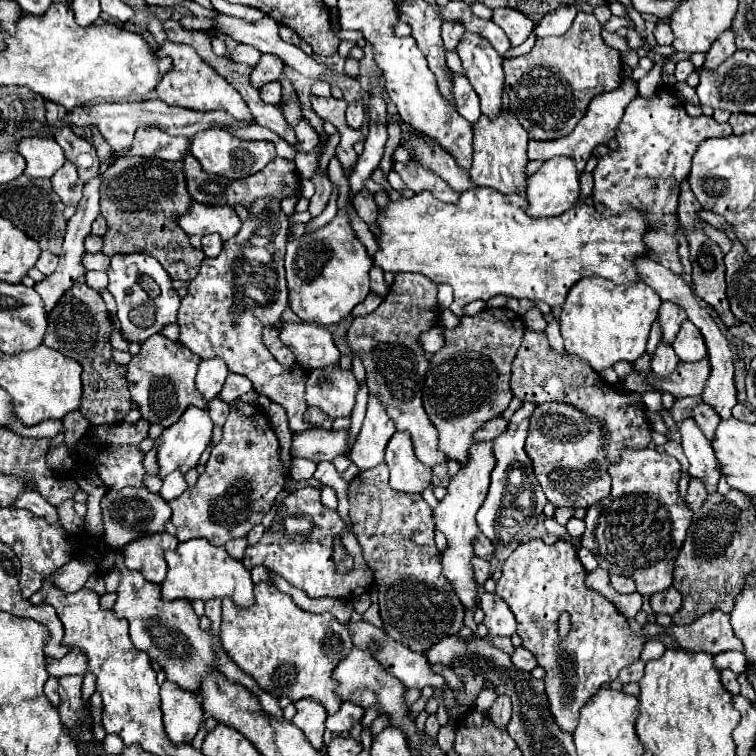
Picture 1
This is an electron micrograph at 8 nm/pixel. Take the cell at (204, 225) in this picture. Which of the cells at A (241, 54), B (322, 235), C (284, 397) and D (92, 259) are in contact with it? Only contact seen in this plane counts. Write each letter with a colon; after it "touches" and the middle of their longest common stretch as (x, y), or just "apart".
A: apart
B: apart
C: touches (234, 235)
D: apart

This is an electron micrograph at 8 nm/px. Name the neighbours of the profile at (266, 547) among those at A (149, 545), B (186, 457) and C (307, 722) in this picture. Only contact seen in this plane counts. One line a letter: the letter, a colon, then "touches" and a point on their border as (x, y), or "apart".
A: apart
B: apart
C: apart

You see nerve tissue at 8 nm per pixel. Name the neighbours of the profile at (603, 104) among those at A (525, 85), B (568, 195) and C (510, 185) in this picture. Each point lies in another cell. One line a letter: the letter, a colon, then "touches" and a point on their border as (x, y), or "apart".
A: touches (581, 118)
B: touches (565, 156)
C: touches (526, 150)

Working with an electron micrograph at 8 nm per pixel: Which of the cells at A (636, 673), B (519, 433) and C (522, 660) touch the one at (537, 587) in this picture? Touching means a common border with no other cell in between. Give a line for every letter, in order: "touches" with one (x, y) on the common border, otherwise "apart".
A: touches (626, 666)
B: touches (516, 548)
C: touches (532, 654)

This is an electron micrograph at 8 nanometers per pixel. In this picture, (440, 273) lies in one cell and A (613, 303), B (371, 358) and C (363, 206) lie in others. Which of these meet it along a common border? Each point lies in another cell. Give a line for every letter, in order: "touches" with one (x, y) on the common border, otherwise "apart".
A: touches (598, 276)
B: touches (419, 273)
C: touches (376, 217)

